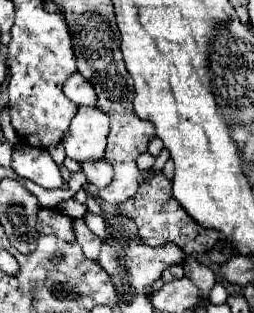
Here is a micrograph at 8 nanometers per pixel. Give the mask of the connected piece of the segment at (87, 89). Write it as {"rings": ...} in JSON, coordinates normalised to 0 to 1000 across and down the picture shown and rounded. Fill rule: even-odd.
{"rings":[[[295,233],[280,240],[280,252],[264,252],[264,272],[248,272],[256,304],[303,329],[303,335],[382,335],[382,304],[374,284],[358,278],[358,265],[343,265],[343,252],[327,252],[327,240]]]}

